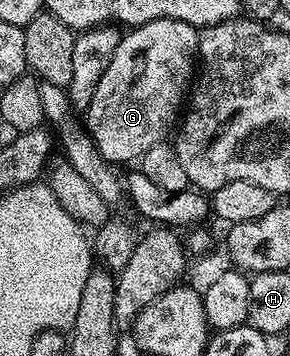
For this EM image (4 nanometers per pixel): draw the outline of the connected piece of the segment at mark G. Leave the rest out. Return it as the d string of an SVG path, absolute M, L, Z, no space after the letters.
M165 18L136 25L120 37L117 50L114 51L105 74L101 76L100 85L85 113L85 127L104 160L114 164L138 161L153 146L162 143L170 135L179 118L178 105L182 100L184 103L195 74L199 33L191 23Z

